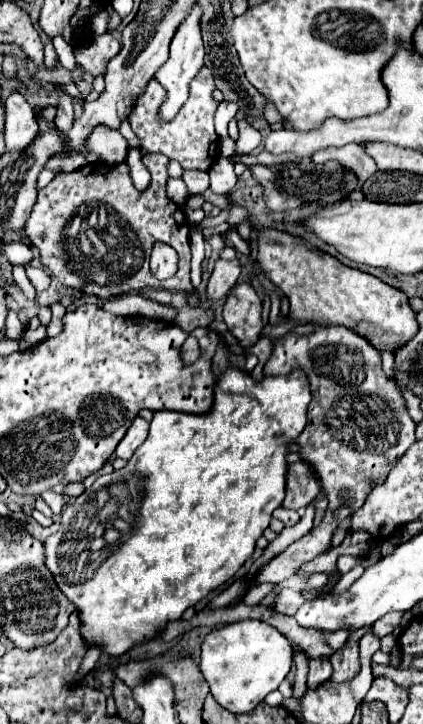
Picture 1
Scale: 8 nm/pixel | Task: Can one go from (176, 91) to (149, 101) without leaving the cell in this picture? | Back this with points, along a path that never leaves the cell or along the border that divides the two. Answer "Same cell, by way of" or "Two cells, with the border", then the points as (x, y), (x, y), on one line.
Two cells, with the border (156, 78), (157, 81), (159, 81), (159, 83), (163, 85), (163, 87), (166, 89), (166, 98), (159, 112), (160, 118)

